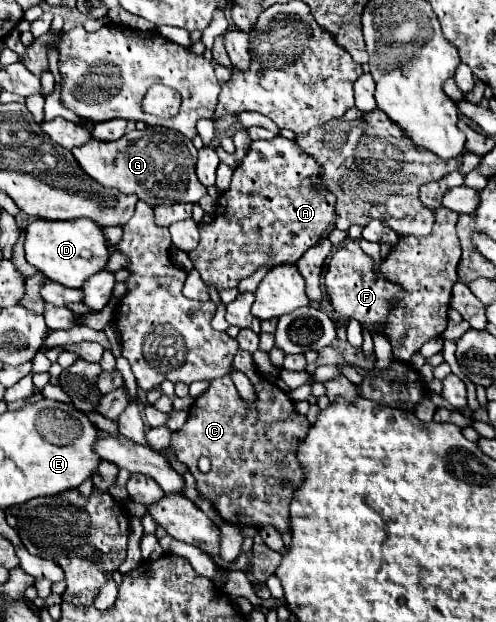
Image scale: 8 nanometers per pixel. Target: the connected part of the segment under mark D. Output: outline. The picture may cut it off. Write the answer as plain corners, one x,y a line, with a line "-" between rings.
33,220
23,228
25,232
25,258
47,280
59,282
67,288
81,288
81,284
101,272
107,264
107,244
101,228
93,220

